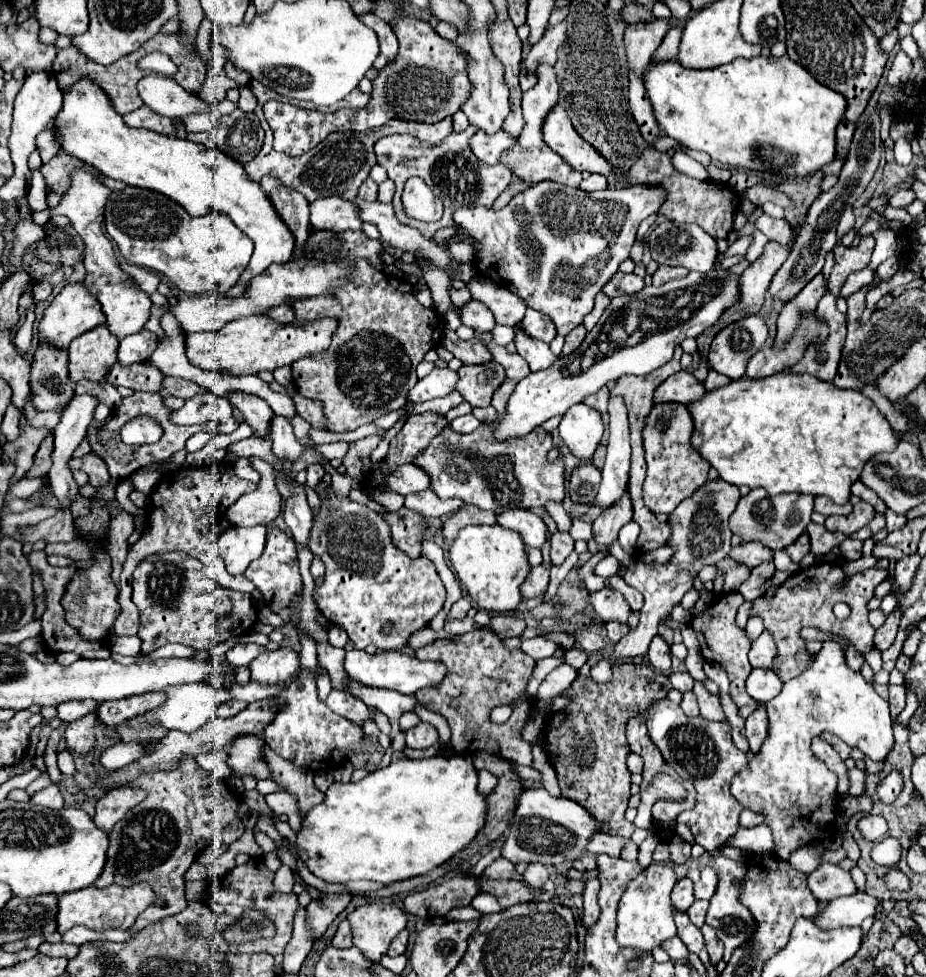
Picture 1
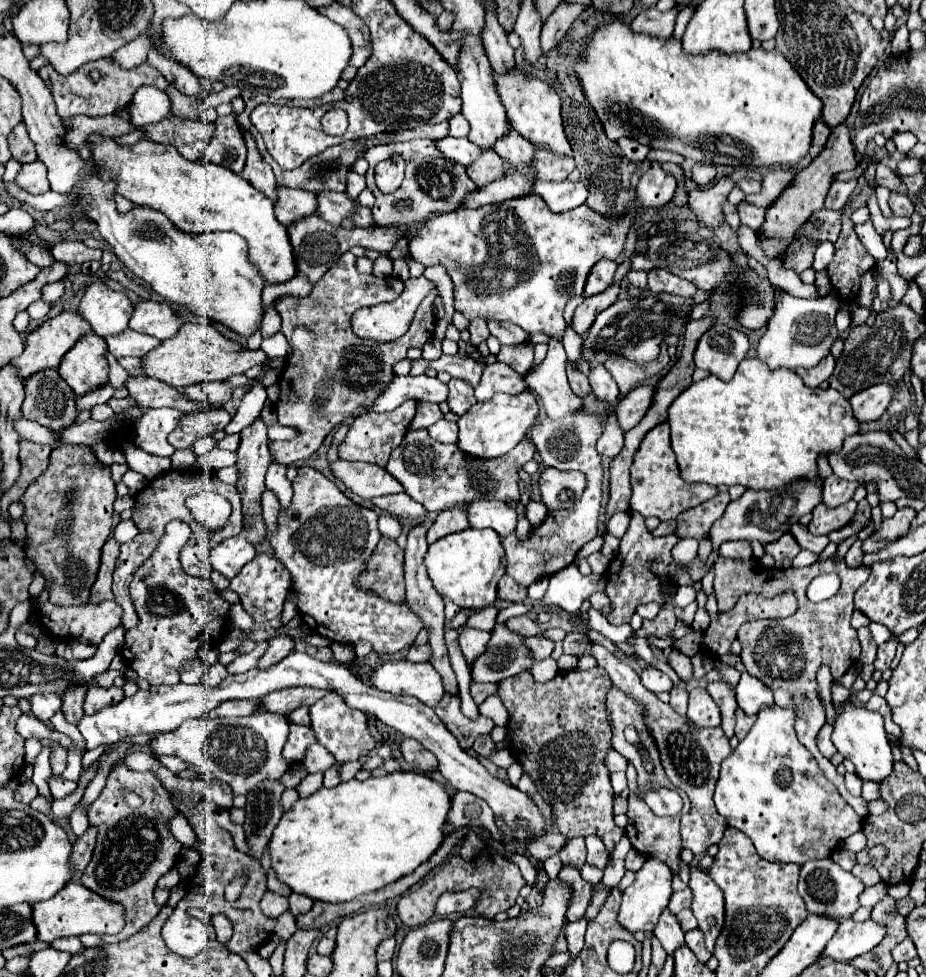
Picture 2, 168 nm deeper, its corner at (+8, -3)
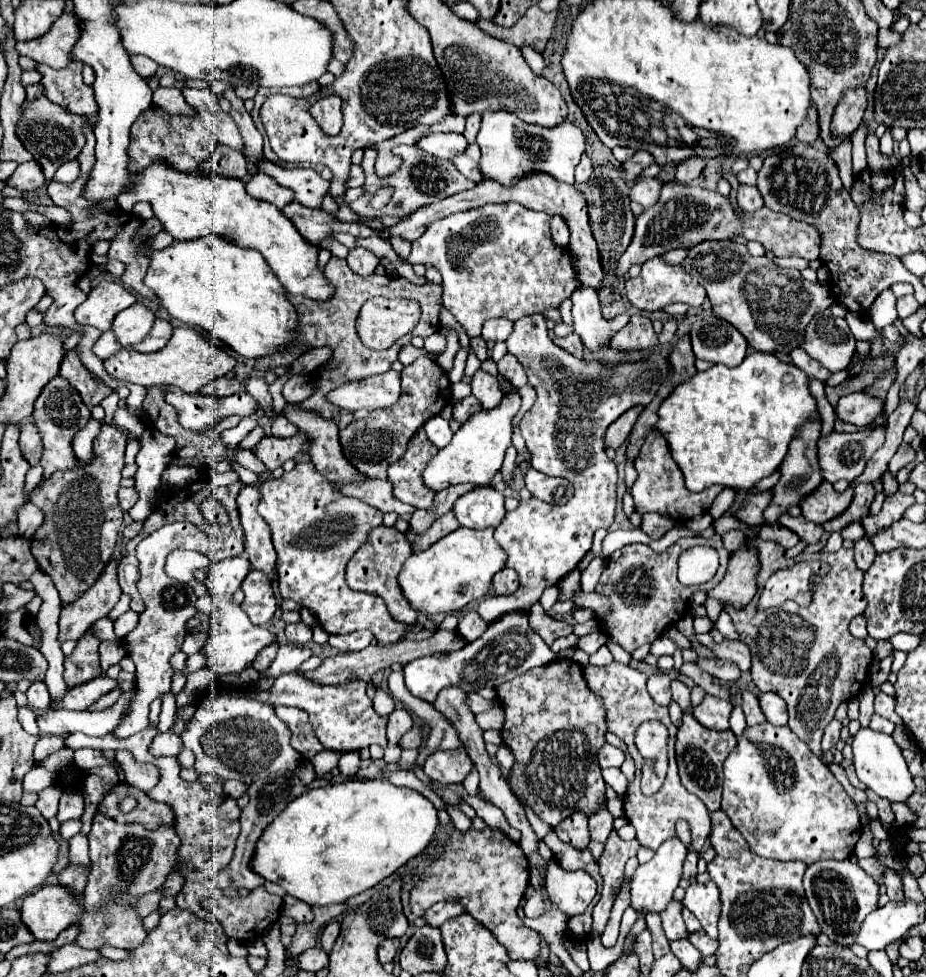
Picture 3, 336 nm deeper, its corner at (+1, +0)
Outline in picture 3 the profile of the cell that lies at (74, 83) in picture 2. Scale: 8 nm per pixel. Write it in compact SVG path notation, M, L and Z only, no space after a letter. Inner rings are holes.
M71 61L59 71L47 65L37 65L37 71L41 73L41 85L49 101L55 101L77 115L95 115L97 105L93 89L83 83L81 69L83 65L79 65L79 61Z

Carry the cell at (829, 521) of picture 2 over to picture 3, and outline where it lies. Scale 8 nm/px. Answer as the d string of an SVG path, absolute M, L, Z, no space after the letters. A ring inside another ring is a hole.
M821 481L821 485L811 491L807 497L803 497L803 501L799 503L801 507L801 515L807 521L813 521L817 525L837 517L839 513L843 513L849 503L853 499L853 487L847 487L845 491L835 491L831 483Z

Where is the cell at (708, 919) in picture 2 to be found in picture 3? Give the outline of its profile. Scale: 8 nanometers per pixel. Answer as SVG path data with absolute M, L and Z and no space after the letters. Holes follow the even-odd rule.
M713 881L707 883L691 883L685 889L683 905L699 919L703 931L717 939L717 921L719 921L719 889L715 889Z

